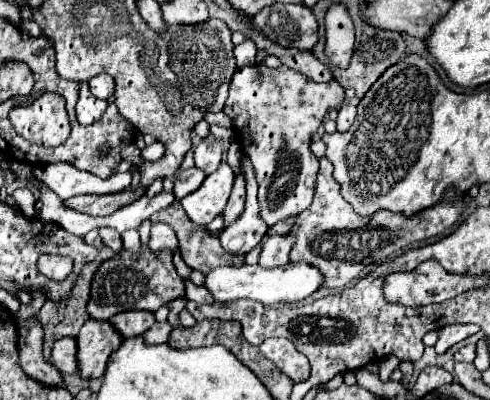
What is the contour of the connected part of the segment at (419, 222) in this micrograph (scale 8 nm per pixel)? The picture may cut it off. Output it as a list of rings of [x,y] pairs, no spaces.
[[[321,157],[319,163],[321,167],[317,173],[313,203],[297,215],[289,231],[289,235],[295,237],[289,261],[303,261],[307,265],[315,265],[315,269],[323,273],[323,287],[345,287],[347,283],[361,277],[361,273],[365,273],[365,269],[369,269],[371,265],[387,261],[389,257],[417,241],[425,241],[443,233],[457,221],[459,213],[467,209],[467,197],[457,197],[453,191],[447,191],[443,203],[437,203],[435,207],[425,209],[413,217],[395,217],[395,213],[389,211],[381,211],[375,217],[361,217],[347,201],[343,201],[341,187],[333,179],[331,161],[327,157]]]

